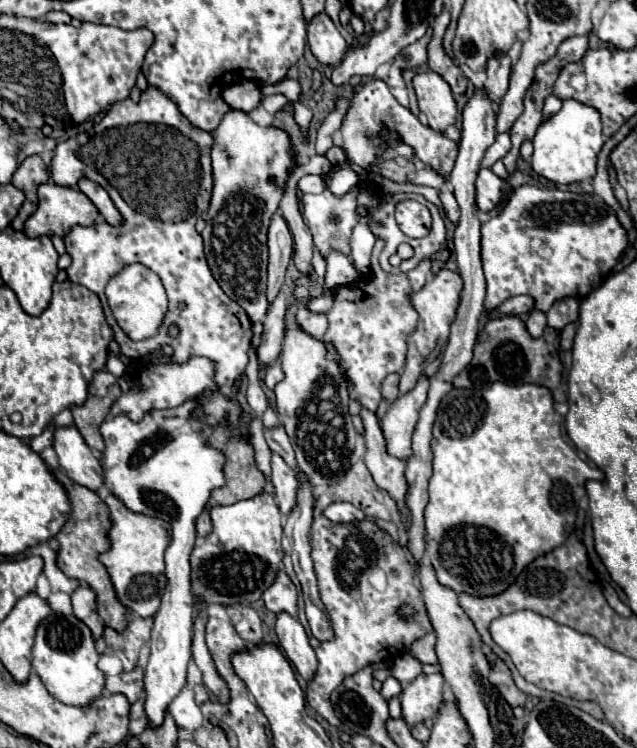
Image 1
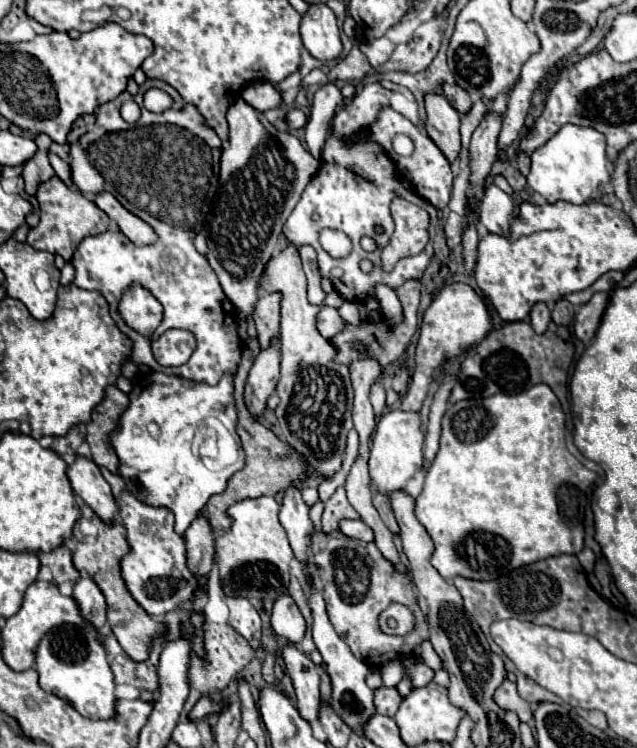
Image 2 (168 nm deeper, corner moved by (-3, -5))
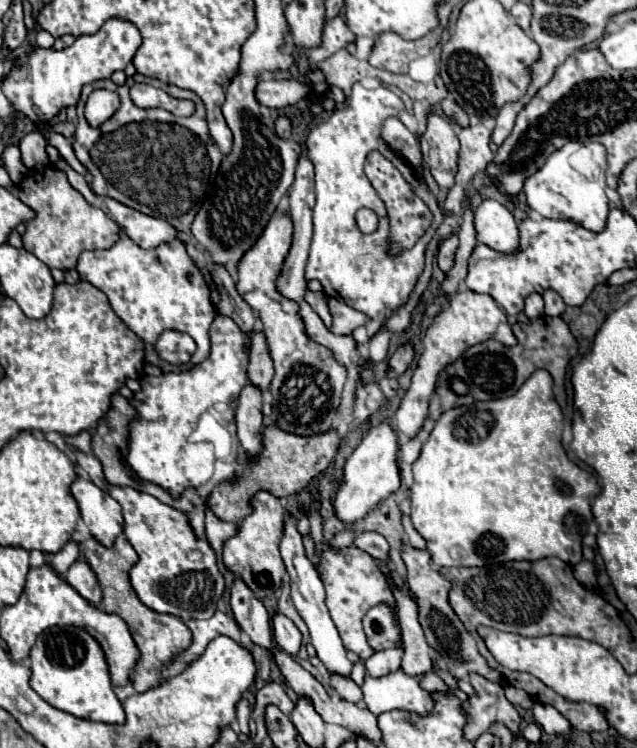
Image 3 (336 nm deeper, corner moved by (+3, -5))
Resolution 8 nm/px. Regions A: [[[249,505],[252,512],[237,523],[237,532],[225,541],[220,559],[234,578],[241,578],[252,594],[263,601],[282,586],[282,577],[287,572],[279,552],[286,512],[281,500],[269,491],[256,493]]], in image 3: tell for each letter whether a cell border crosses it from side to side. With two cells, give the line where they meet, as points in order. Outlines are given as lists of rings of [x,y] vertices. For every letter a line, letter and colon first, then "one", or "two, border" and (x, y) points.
A: one

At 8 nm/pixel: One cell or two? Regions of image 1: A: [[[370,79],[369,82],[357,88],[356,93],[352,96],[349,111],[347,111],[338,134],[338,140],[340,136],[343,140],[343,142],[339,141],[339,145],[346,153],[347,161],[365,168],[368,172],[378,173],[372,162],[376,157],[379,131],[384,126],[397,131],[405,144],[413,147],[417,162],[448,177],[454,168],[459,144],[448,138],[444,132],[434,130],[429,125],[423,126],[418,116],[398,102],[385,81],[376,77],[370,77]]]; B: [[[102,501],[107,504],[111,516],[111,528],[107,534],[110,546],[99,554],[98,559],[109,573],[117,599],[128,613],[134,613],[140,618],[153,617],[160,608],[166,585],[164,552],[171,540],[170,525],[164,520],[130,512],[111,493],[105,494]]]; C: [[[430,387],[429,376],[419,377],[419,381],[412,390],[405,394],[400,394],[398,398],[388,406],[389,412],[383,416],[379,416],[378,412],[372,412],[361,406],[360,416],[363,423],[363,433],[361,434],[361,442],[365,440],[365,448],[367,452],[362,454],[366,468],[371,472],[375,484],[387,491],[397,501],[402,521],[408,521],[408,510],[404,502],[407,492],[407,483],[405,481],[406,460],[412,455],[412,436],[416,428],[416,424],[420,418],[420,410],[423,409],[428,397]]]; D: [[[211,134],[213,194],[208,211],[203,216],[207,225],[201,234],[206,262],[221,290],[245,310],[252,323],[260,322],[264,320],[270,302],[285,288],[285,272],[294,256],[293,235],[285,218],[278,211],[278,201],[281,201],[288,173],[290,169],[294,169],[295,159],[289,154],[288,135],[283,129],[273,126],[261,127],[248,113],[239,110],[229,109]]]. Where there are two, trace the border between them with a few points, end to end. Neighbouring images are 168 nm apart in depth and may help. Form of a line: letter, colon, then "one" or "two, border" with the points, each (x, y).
A: one
B: one
C: two, border (380, 418), (379, 425), (384, 435), (387, 450), (392, 455), (405, 461)
D: two, border (277, 211), (271, 215), (266, 237), (267, 280), (265, 295), (269, 302)

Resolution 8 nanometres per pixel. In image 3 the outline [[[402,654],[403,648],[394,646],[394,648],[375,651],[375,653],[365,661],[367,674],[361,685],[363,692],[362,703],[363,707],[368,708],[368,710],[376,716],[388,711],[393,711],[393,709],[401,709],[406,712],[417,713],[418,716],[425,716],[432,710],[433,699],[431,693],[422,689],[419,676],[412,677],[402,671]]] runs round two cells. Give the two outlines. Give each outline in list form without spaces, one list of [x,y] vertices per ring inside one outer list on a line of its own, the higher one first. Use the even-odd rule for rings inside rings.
[[[395,646],[394,648],[375,651],[365,661],[367,675],[370,675],[372,678],[380,678],[389,675],[389,673],[395,673],[398,669],[401,669],[402,654],[403,648]]]
[[[402,668],[380,678],[366,674],[361,689],[363,707],[376,716],[393,709],[425,716],[432,710],[431,693],[422,689],[419,676],[406,675]]]

